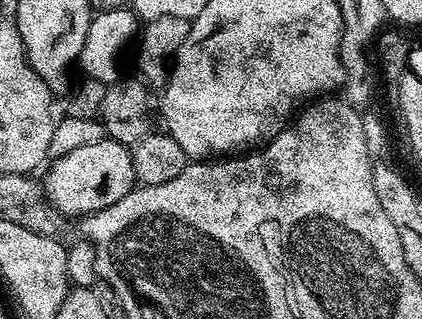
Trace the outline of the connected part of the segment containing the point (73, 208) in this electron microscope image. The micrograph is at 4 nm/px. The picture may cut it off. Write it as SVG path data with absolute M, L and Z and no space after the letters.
M111 140L86 144L86 148L74 148L74 152L66 152L66 156L55 159L47 170L48 175L42 178L44 197L61 215L93 214L95 210L122 200L122 196L137 185L131 149Z

